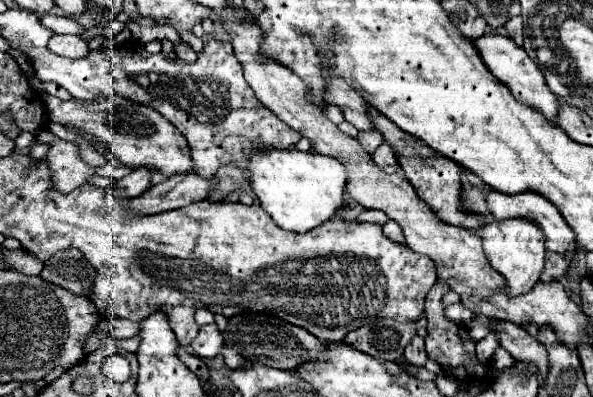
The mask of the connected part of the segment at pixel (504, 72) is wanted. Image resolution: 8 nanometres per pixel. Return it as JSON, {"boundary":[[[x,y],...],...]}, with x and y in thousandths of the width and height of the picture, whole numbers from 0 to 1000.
{"boundary":[[[811,91],[804,101],[804,126],[815,146],[815,156],[821,161],[821,171],[865,232],[865,242],[879,257],[895,262],[899,272],[912,277],[919,287],[922,302],[936,302],[943,287],[943,252],[939,242],[933,242],[933,232],[926,232],[916,181],[909,176],[909,166],[889,141],[889,131],[872,116],[862,96],[852,91]]]}

